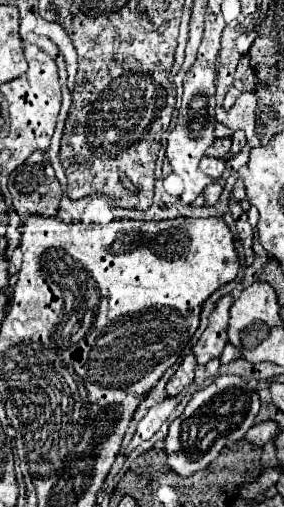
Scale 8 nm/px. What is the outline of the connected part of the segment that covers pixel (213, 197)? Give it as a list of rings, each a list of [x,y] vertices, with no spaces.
[[[219,181],[207,185],[205,191],[203,191],[203,195],[205,195],[205,203],[207,203],[207,205],[213,205],[213,203],[217,201],[217,197],[221,195],[221,191],[223,191],[223,185],[221,185]]]

